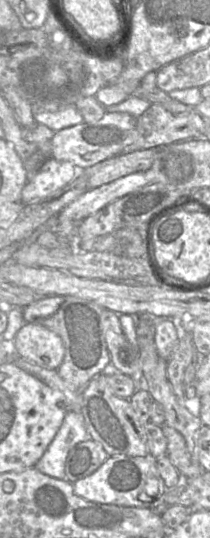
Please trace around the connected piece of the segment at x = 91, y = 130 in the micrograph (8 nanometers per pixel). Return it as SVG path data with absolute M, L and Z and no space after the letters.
M105 112L95 123L80 123L56 131L52 139L52 157L69 161L79 168L88 168L120 155L136 140L136 118L123 112Z

